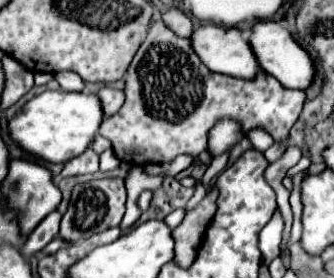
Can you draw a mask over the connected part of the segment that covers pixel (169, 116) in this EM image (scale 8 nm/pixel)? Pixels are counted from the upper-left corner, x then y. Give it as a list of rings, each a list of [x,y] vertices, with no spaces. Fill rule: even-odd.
[[[161,20],[155,22],[145,38],[145,42],[139,46],[133,62],[129,64],[125,72],[125,104],[119,108],[117,114],[107,118],[99,134],[109,138],[113,144],[113,152],[119,160],[141,166],[151,162],[171,162],[179,154],[199,156],[207,148],[209,130],[215,126],[215,122],[223,118],[231,118],[241,122],[243,134],[261,128],[267,134],[273,136],[275,142],[285,142],[289,136],[291,126],[297,122],[303,104],[305,104],[305,92],[303,90],[287,90],[279,80],[271,78],[271,74],[259,70],[257,78],[243,80],[243,78],[231,78],[225,74],[215,74],[197,58],[187,38],[175,36]]]

